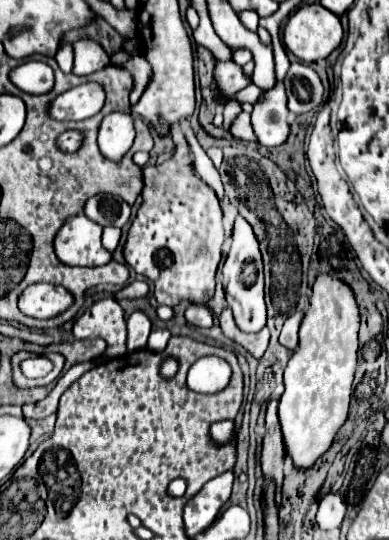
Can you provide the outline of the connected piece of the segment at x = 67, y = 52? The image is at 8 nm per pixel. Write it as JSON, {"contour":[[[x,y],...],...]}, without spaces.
{"contour":[[[62,42],[60,44],[60,48],[58,48],[58,52],[56,52],[56,62],[58,62],[58,66],[62,68],[62,72],[72,72],[72,46],[68,44],[68,42]]]}

